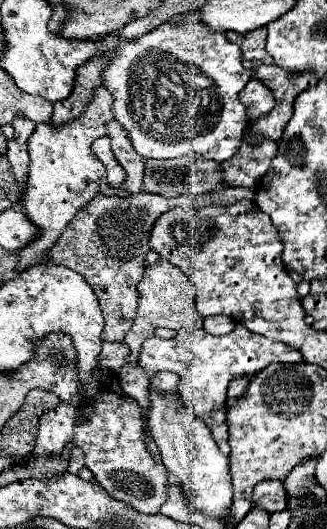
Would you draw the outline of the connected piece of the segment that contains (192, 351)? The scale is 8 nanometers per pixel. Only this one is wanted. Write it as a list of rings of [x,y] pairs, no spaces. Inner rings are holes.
[[[237,324],[229,334],[225,336],[211,336],[205,330],[179,330],[173,340],[161,340],[157,336],[151,336],[143,342],[139,366],[143,370],[169,370],[179,376],[177,392],[183,396],[187,404],[193,406],[193,410],[203,418],[203,422],[211,428],[211,434],[215,436],[215,442],[223,454],[229,454],[229,428],[227,428],[227,386],[233,378],[239,376],[253,376],[261,370],[265,370],[273,362],[301,362],[303,356],[283,344],[273,342],[261,334],[249,332],[243,328],[243,324]]]

